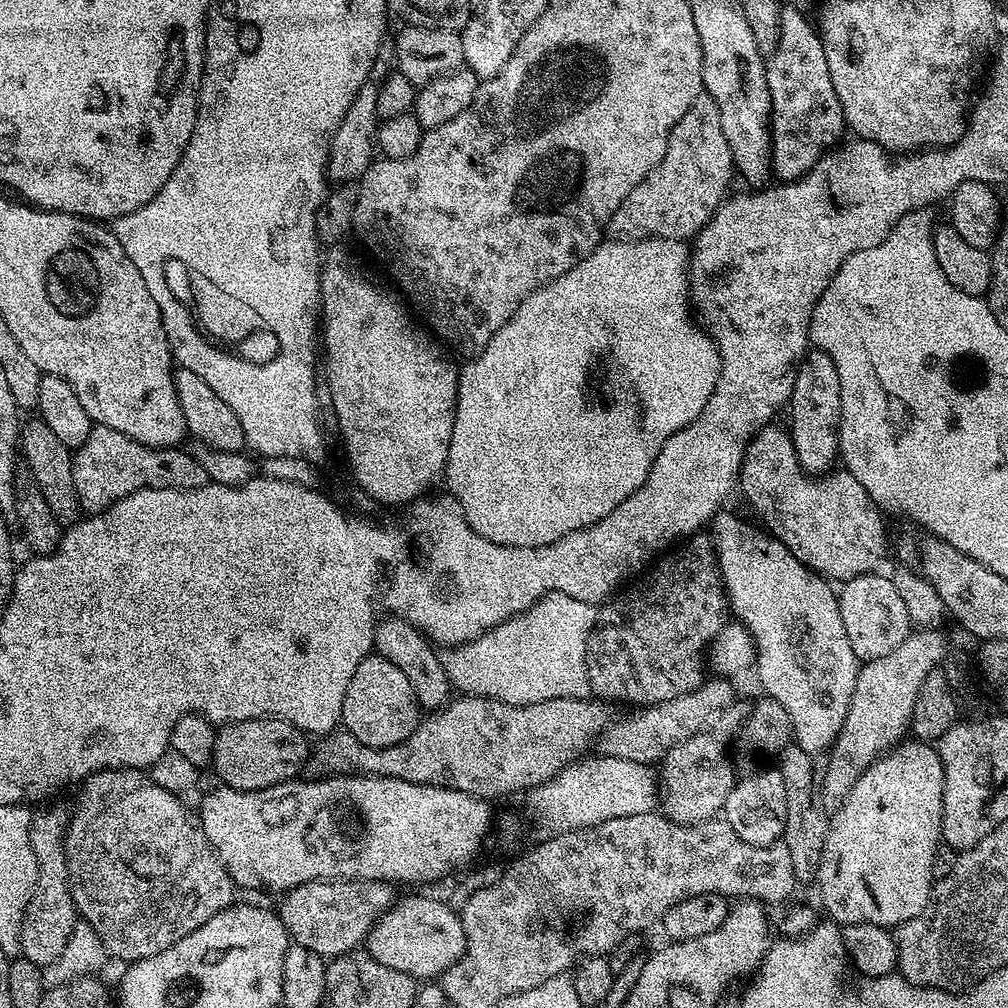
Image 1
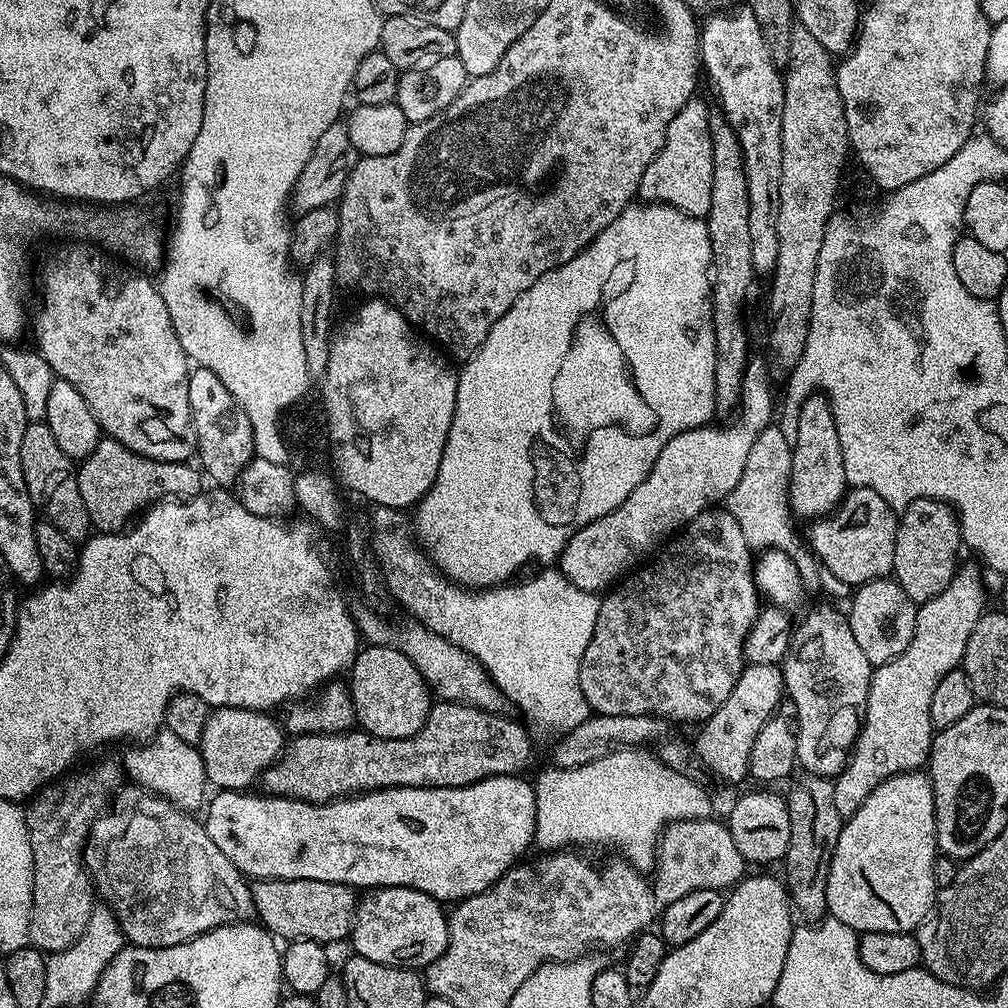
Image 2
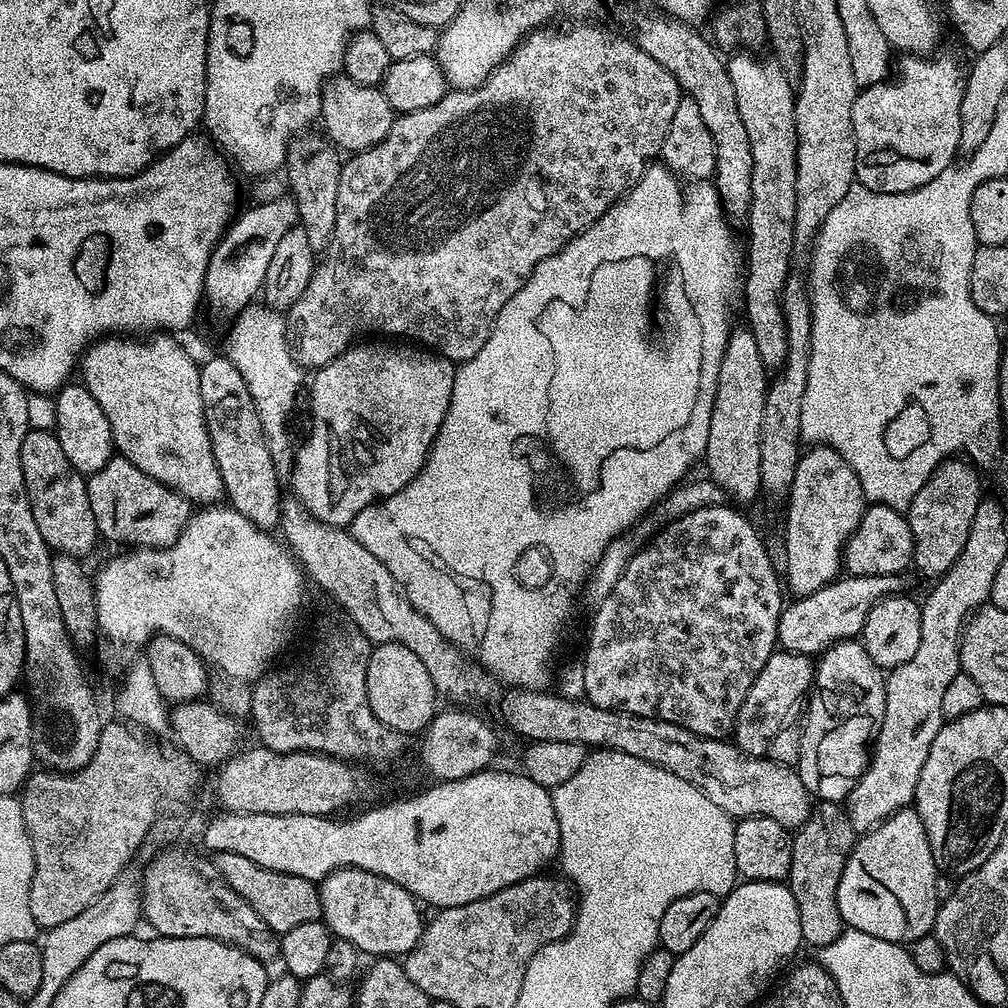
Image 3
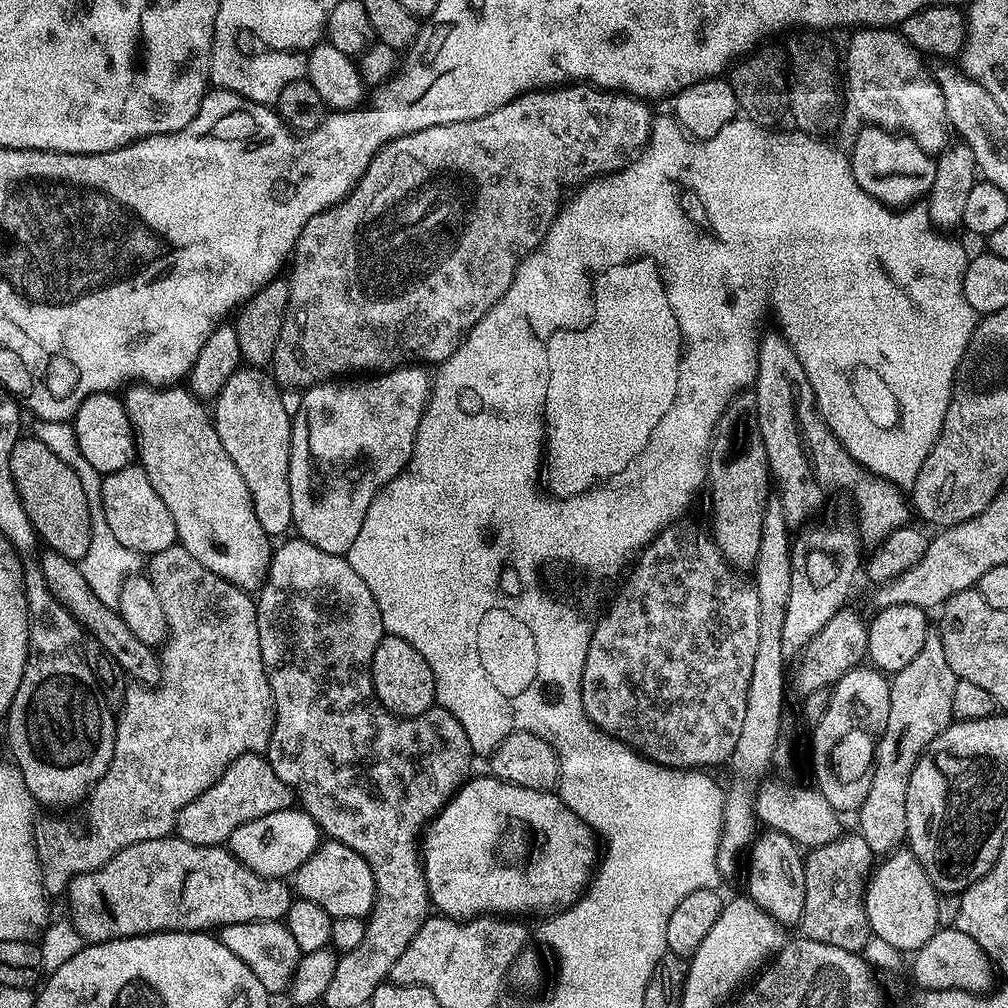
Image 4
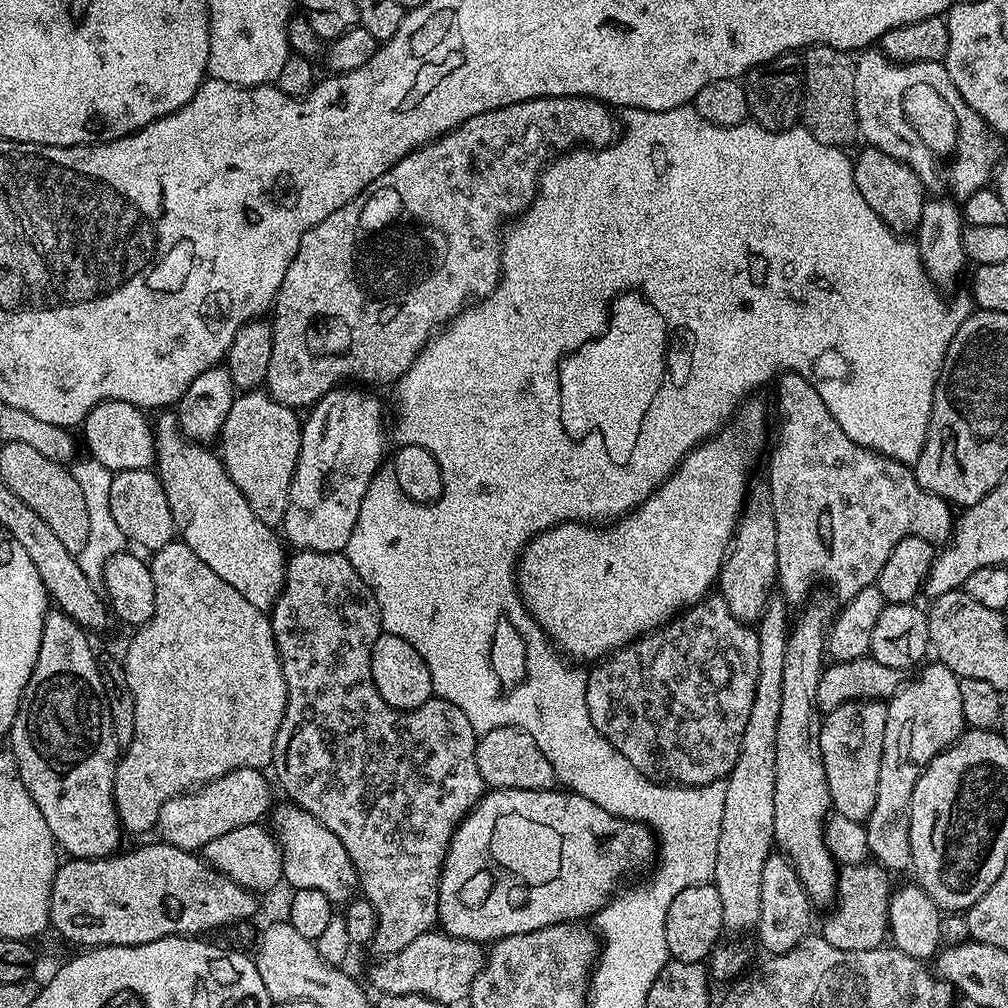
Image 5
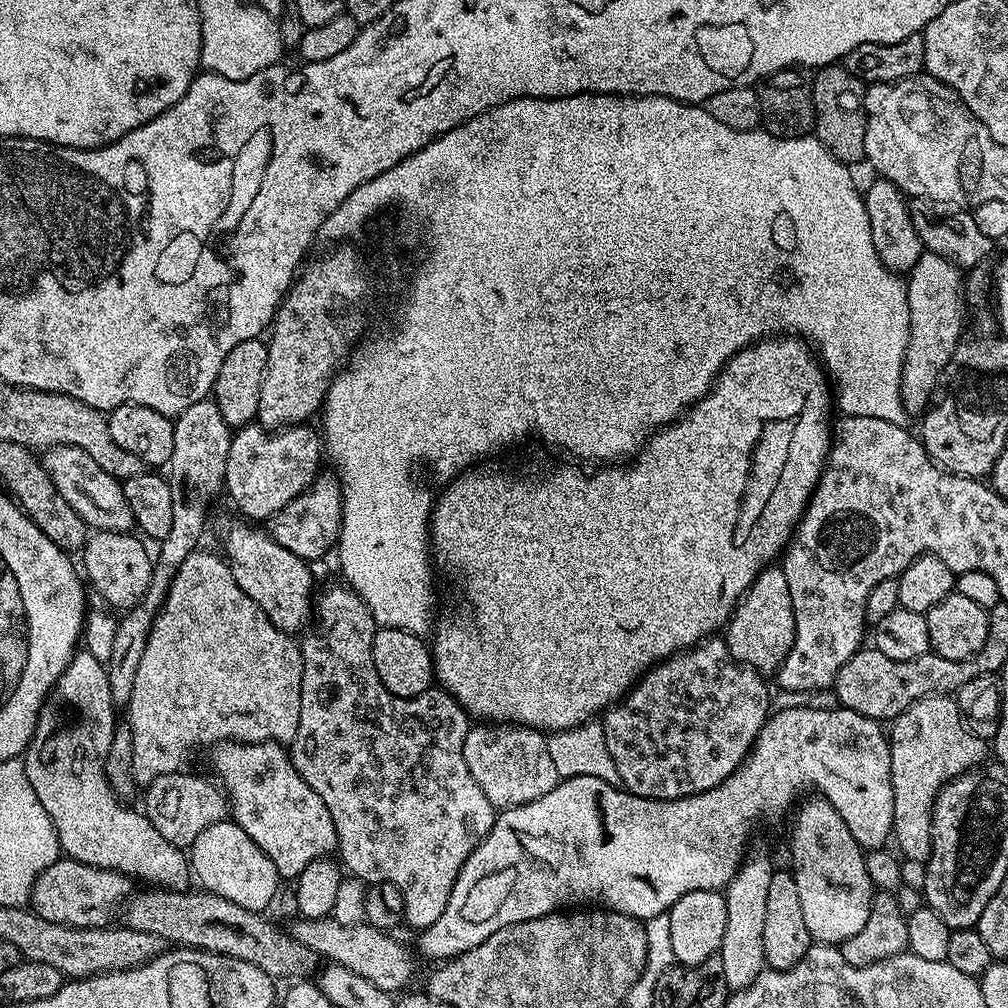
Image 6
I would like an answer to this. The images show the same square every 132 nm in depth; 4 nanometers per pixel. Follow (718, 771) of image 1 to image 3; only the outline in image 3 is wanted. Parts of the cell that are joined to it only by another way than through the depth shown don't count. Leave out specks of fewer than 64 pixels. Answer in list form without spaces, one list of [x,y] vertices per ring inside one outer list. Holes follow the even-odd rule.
[[[777,650],[773,652],[772,657],[766,662],[766,666],[762,666],[762,670],[757,672],[754,682],[750,686],[750,690],[746,690],[746,698],[742,702],[742,706],[736,711],[736,723],[733,724],[730,733],[731,739],[737,748],[744,753],[745,756],[763,757],[770,746],[770,738],[774,738],[774,734],[778,734],[778,730],[782,730],[786,726],[788,715],[796,708],[796,703],[803,701],[809,695],[810,689],[814,683],[814,660],[813,657],[804,656],[800,652],[786,652]]]

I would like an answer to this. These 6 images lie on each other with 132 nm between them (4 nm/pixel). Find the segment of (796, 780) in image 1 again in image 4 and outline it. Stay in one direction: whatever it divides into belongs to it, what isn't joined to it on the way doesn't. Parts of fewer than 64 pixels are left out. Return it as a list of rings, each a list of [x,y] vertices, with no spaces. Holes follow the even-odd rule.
[[[841,834],[835,840],[811,849],[804,856],[806,874],[806,906],[798,928],[803,939],[826,942],[838,950],[863,953],[870,939],[864,910],[864,885],[874,867],[874,853],[866,846],[866,838],[858,834]]]

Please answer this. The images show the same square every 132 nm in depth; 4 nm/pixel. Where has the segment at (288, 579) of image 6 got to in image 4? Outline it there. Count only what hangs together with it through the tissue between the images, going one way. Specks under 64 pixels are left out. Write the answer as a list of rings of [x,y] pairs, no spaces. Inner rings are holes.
[[[136,382],[125,387],[122,392],[124,409],[132,423],[132,433],[136,436],[136,454],[141,468],[146,470],[146,478],[150,478],[154,490],[166,502],[166,510],[174,518],[176,538],[206,570],[229,580],[236,588],[255,593],[264,584],[270,570],[273,541],[262,530],[258,522],[258,514],[254,514],[254,506],[250,498],[250,490],[246,490],[246,482],[242,482],[242,474],[238,474],[238,466],[234,466],[230,454],[222,447],[222,438],[218,438],[213,417],[204,409],[205,401],[195,392],[184,386],[153,386],[150,383]]]

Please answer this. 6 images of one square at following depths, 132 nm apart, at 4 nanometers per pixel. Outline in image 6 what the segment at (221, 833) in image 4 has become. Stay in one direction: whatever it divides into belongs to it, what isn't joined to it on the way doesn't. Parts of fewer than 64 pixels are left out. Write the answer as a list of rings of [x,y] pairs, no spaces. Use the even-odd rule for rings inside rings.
[[[181,770],[154,778],[154,782],[143,789],[144,815],[154,826],[154,830],[158,830],[158,834],[162,834],[166,842],[178,849],[191,849],[194,838],[198,838],[198,834],[202,834],[206,826],[214,826],[214,822],[222,822],[229,815],[227,795],[209,780],[204,776],[191,776],[187,770]]]

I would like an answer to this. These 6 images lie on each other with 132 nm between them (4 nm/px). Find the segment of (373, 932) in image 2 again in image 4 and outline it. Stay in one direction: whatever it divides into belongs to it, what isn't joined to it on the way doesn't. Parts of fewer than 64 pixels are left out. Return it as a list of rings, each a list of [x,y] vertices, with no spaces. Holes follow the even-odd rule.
[[[333,840],[321,843],[316,853],[294,873],[294,892],[299,899],[322,906],[333,918],[358,918],[364,920],[372,915],[376,905],[376,883],[370,866],[350,846]]]

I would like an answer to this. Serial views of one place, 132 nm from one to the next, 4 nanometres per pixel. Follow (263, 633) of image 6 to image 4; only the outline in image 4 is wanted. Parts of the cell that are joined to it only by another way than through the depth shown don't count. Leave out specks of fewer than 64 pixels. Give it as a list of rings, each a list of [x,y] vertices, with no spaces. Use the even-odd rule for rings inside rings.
[[[179,542],[172,544],[166,550],[158,550],[154,555],[147,557],[146,575],[148,580],[158,590],[158,599],[162,602],[162,610],[166,613],[168,623],[168,641],[162,650],[162,667],[164,678],[162,683],[155,690],[143,686],[132,686],[126,695],[124,703],[116,716],[116,741],[114,742],[114,754],[106,774],[95,784],[86,797],[84,808],[84,828],[80,824],[71,824],[68,820],[59,820],[56,816],[41,815],[34,825],[36,833],[36,861],[40,863],[40,882],[44,885],[45,893],[49,897],[63,897],[67,893],[71,883],[77,876],[87,872],[94,872],[102,867],[110,858],[114,858],[126,846],[134,846],[138,842],[157,840],[169,835],[176,827],[176,819],[180,811],[198,794],[210,790],[226,774],[226,770],[242,754],[264,754],[268,751],[268,743],[272,737],[272,727],[276,721],[276,710],[272,707],[272,691],[270,682],[266,678],[266,670],[262,666],[262,650],[258,646],[258,626],[256,625],[256,601],[249,593],[242,588],[236,588],[229,580],[223,580],[218,574],[206,570],[194,554],[190,554]]]

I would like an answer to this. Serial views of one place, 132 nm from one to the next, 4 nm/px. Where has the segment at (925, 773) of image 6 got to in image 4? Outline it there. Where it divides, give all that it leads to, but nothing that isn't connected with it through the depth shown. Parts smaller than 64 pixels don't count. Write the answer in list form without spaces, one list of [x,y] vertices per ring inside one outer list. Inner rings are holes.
[[[936,630],[929,631],[918,655],[891,677],[890,718],[886,718],[886,730],[876,746],[870,794],[866,794],[858,810],[858,835],[866,838],[866,846],[870,846],[874,854],[891,853],[905,843],[906,786],[910,786],[910,774],[921,754],[953,723],[950,705],[956,682],[954,670],[950,670],[950,662],[946,662],[946,650],[942,650],[942,638]]]

